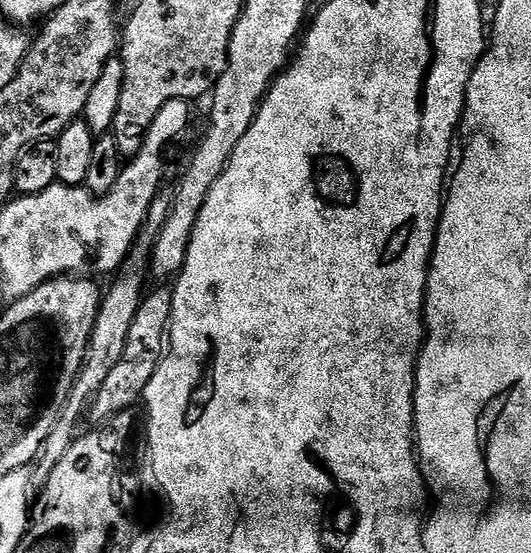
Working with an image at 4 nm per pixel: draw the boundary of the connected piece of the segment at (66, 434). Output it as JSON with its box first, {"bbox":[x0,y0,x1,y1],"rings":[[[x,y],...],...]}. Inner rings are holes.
{"bbox":[32,189,173,485],"rings":[[[161,189],[156,194],[146,213],[146,221],[142,225],[140,236],[137,237],[135,245],[132,246],[132,252],[125,257],[124,264],[119,271],[115,272],[114,278],[111,280],[113,283],[106,287],[103,292],[98,317],[94,321],[94,329],[90,333],[90,345],[86,349],[84,364],[66,397],[64,407],[60,410],[60,416],[50,433],[50,437],[43,445],[43,458],[35,464],[32,471],[33,484],[42,485],[45,483],[52,472],[53,461],[66,457],[66,449],[70,449],[73,439],[77,438],[76,426],[79,425],[80,418],[85,418],[90,407],[90,400],[102,388],[102,383],[112,372],[114,365],[118,365],[118,361],[121,360],[125,352],[126,337],[129,336],[130,325],[133,324],[139,306],[142,305],[146,296],[144,286],[147,285],[148,279],[150,280],[154,241],[158,241],[158,233],[162,233],[162,225],[166,225],[166,217],[170,217],[172,196],[173,192],[168,189]],[[45,457],[48,459],[44,459]]]}

